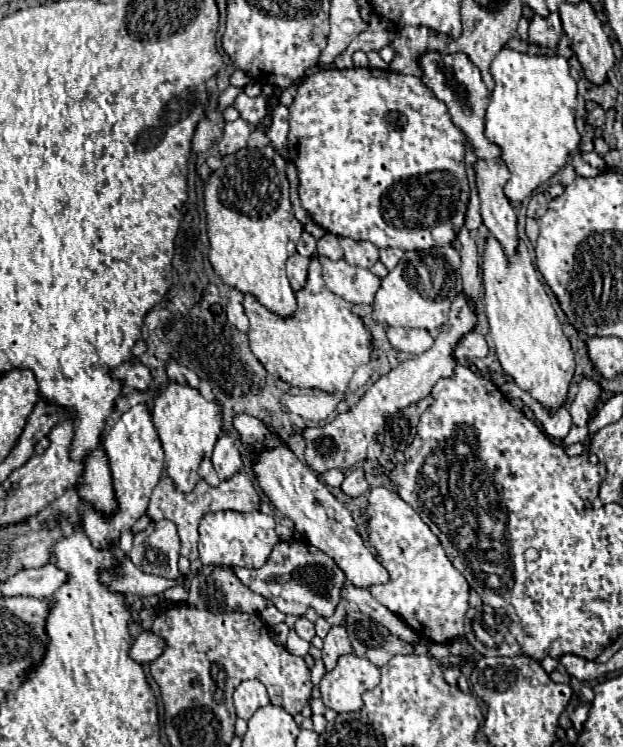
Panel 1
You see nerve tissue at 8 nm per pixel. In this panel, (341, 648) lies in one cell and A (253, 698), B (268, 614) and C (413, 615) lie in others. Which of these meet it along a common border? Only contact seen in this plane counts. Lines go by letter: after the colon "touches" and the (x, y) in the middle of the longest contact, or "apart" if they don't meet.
A: apart
B: apart
C: apart

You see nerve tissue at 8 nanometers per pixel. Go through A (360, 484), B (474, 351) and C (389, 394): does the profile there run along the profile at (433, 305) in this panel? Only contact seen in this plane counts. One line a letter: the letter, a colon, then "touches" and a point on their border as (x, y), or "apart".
A: apart
B: apart
C: touches (449, 308)

